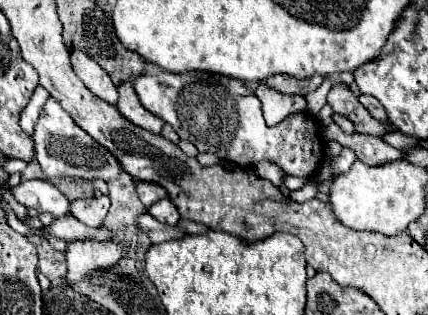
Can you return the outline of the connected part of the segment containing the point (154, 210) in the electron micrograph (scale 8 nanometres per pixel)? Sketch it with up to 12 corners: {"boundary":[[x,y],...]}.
{"boundary":[[168,197],[148,209],[160,223],[176,225],[178,209]]}

